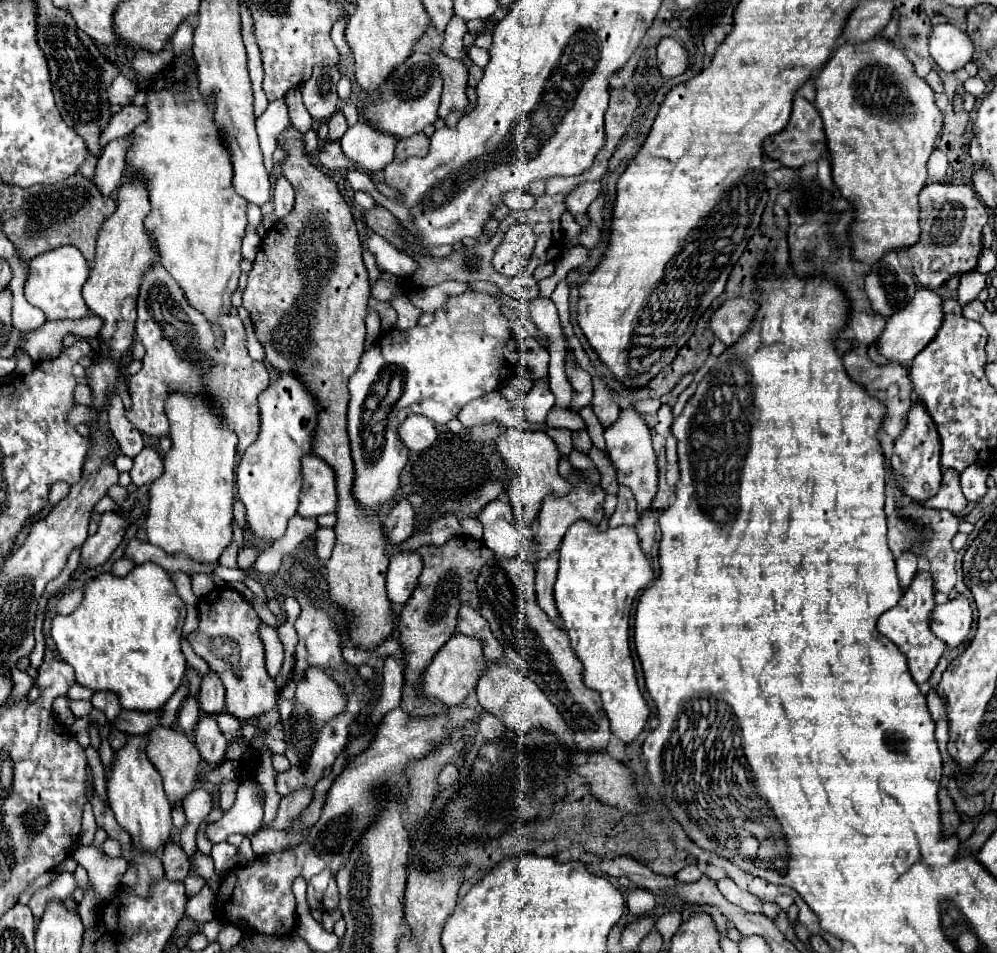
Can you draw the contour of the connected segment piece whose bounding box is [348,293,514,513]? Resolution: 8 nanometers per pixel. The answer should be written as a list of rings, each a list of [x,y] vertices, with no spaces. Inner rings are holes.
[[[468,293],[460,295],[458,299],[450,299],[444,307],[440,307],[440,311],[436,311],[434,323],[428,327],[416,325],[408,331],[384,331],[374,347],[362,355],[360,367],[348,383],[348,439],[354,463],[352,497],[362,509],[376,513],[382,511],[384,505],[392,503],[392,497],[400,487],[400,473],[408,461],[408,449],[400,443],[398,437],[400,423],[410,414],[432,417],[432,421],[440,425],[448,423],[466,403],[498,389],[504,383],[504,377],[500,377],[506,368],[504,351],[512,339],[514,329],[502,315],[500,307],[496,307],[496,299],[486,293]]]

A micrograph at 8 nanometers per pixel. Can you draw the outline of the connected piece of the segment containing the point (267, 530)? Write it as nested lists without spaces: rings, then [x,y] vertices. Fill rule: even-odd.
[[[294,375],[276,377],[260,395],[262,429],[256,443],[252,443],[236,469],[238,497],[246,507],[246,525],[260,541],[276,541],[284,535],[288,519],[298,509],[298,495],[302,489],[300,459],[312,451],[312,431],[316,425],[316,403],[304,383]]]

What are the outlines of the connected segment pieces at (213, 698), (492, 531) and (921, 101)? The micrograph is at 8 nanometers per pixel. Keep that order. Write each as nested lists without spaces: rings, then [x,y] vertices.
[[[216,673],[202,677],[198,701],[202,711],[208,715],[220,715],[224,711],[224,685],[220,683]]]
[[[500,499],[496,501],[490,501],[478,515],[478,521],[484,525],[484,543],[486,547],[490,547],[498,557],[508,557],[508,559],[514,559],[516,555],[524,555],[526,559],[532,559],[536,561],[536,543],[534,541],[526,541],[524,535],[532,535],[534,529],[520,529],[516,525],[516,517],[512,515],[512,505],[510,503],[504,503]]]
[[[872,39],[872,43],[842,43],[834,57],[816,77],[816,107],[824,121],[828,153],[832,159],[832,179],[838,191],[856,203],[856,219],[852,223],[854,257],[874,265],[886,253],[908,249],[920,241],[920,205],[918,193],[928,183],[926,163],[936,149],[942,131],[942,113],[936,107],[934,91],[914,73],[912,61],[896,49],[888,39]]]

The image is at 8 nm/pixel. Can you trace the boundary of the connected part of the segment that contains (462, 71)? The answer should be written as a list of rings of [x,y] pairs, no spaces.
[[[430,49],[428,55],[436,59],[436,65],[440,67],[440,75],[444,79],[444,91],[442,91],[442,103],[438,115],[446,119],[448,113],[452,111],[464,111],[468,107],[468,97],[466,97],[466,79],[468,79],[468,69],[438,49]]]

